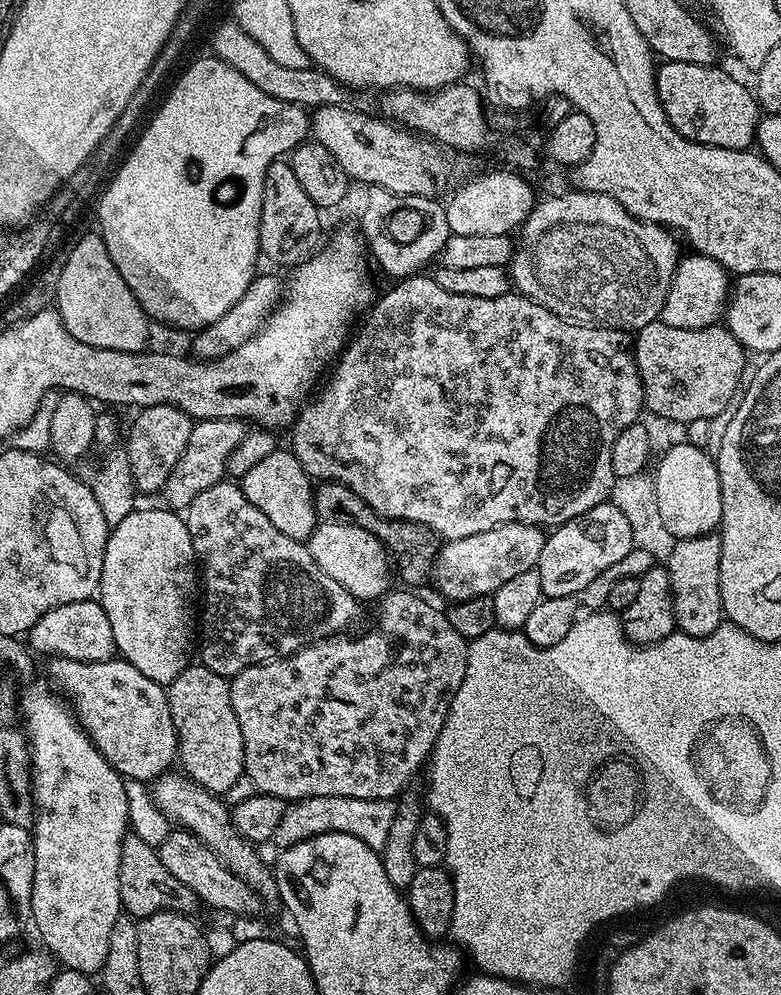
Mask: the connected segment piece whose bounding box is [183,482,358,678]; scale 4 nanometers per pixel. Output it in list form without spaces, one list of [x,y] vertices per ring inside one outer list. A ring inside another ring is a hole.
[[[221,482],[210,486],[210,490],[202,490],[202,494],[198,494],[198,498],[194,498],[194,502],[190,502],[190,506],[183,513],[183,517],[184,525],[190,530],[190,542],[194,546],[198,576],[202,581],[202,608],[204,604],[204,613],[201,616],[199,613],[198,616],[198,660],[199,663],[204,664],[210,670],[214,670],[214,674],[231,678],[250,666],[265,664],[271,660],[280,660],[284,656],[294,654],[314,642],[327,640],[329,636],[347,633],[351,629],[348,627],[356,620],[358,601],[346,590],[342,590],[342,586],[338,586],[338,582],[334,582],[334,578],[330,578],[326,574],[322,574],[322,570],[318,570],[318,562],[314,562],[314,558],[310,558],[307,543],[294,538],[286,538],[286,534],[282,534],[282,530],[276,529],[270,522],[270,518],[266,518],[266,514],[262,514],[262,510],[258,510],[258,506],[254,506],[254,502],[250,502],[250,498],[246,498],[246,494],[240,488],[239,483]]]

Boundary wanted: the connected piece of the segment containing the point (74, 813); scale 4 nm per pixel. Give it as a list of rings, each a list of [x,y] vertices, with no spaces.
[[[28,688],[24,692],[23,689],[18,704],[23,715],[24,712],[28,715],[28,721],[22,724],[22,728],[32,754],[32,798],[38,809],[34,816],[34,827],[31,829],[36,865],[30,920],[33,925],[36,923],[36,932],[44,943],[41,945],[63,967],[96,974],[103,969],[106,950],[110,950],[110,926],[114,926],[114,922],[122,914],[118,886],[118,866],[122,858],[120,843],[130,832],[130,809],[123,785],[124,777],[96,751],[94,742],[80,727],[80,721],[55,691]]]

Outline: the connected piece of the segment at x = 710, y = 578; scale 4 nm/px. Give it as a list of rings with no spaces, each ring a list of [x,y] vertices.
[[[716,534],[676,540],[666,567],[670,574],[677,629],[691,636],[714,634],[725,619],[720,593],[720,537]]]

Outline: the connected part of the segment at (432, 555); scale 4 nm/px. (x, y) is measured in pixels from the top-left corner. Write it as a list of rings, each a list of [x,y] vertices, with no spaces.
[[[326,480],[315,485],[312,497],[314,498],[314,510],[317,521],[321,524],[326,522],[342,522],[350,526],[362,526],[362,530],[370,530],[378,542],[388,551],[389,561],[394,569],[394,576],[401,585],[412,590],[420,590],[424,583],[429,583],[434,572],[436,554],[438,551],[438,537],[430,529],[421,524],[406,522],[405,520],[391,520],[385,516],[379,516],[350,486],[342,486],[333,480]]]

